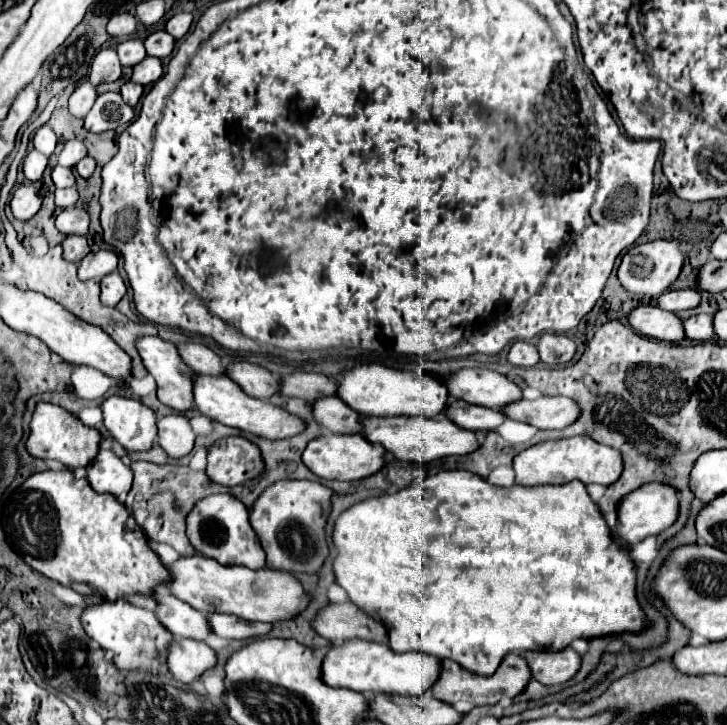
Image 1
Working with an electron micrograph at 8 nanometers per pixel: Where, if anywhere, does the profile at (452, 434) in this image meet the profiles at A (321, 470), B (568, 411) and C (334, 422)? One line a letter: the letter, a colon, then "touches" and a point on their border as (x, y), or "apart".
A: touches (375, 444)
B: apart
C: touches (361, 425)

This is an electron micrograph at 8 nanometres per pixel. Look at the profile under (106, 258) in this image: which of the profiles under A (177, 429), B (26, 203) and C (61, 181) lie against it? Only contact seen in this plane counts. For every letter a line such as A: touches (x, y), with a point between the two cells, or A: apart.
A: apart
B: apart
C: apart

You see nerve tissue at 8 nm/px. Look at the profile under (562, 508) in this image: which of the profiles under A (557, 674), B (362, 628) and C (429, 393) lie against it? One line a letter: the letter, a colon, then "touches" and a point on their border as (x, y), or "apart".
A: touches (546, 649)
B: touches (371, 616)
C: apart

